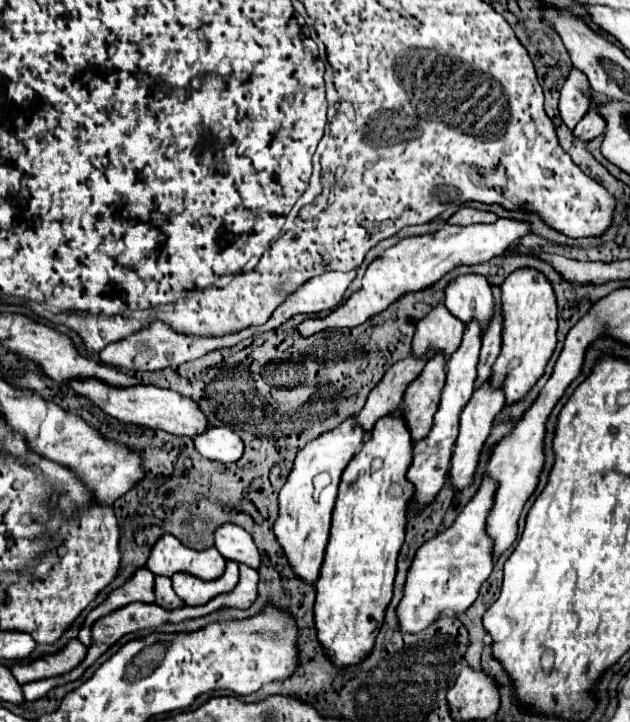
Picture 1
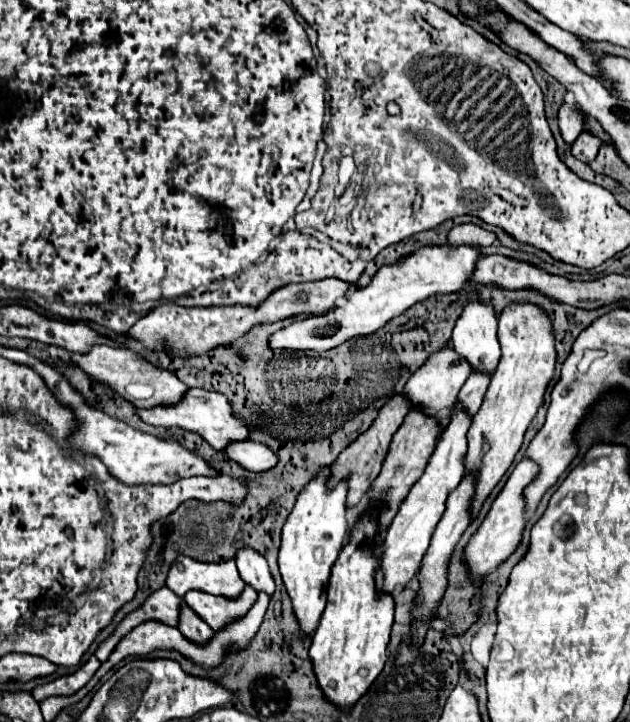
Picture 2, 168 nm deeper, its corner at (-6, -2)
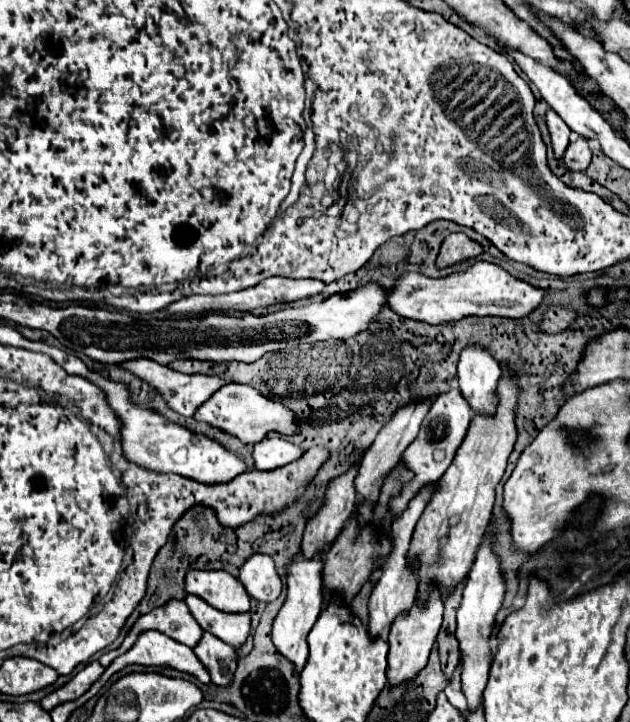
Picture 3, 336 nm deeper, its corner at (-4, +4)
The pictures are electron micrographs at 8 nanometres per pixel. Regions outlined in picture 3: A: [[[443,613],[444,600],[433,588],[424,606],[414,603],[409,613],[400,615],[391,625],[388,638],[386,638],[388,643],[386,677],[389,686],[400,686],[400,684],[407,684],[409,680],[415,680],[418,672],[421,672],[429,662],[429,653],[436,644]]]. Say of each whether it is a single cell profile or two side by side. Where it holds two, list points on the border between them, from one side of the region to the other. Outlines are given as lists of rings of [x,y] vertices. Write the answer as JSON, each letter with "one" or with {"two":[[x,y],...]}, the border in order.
{"A":"one"}

